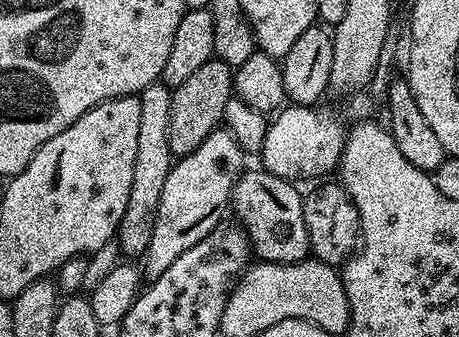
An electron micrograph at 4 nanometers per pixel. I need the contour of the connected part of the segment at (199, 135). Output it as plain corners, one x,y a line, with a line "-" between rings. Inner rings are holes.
212,59
204,63
188,79
173,86
172,115
168,119
168,143
175,158
184,157
196,151
200,143
215,129
219,128
224,107
228,107
234,93
234,75
232,67
226,61

